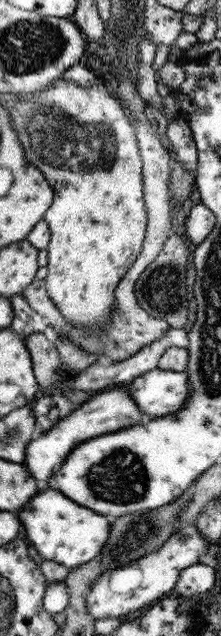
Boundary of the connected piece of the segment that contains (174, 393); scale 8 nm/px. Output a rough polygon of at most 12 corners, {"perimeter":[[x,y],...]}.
{"perimeter":[[155,368],[125,383],[148,418],[181,410],[187,371]]}

